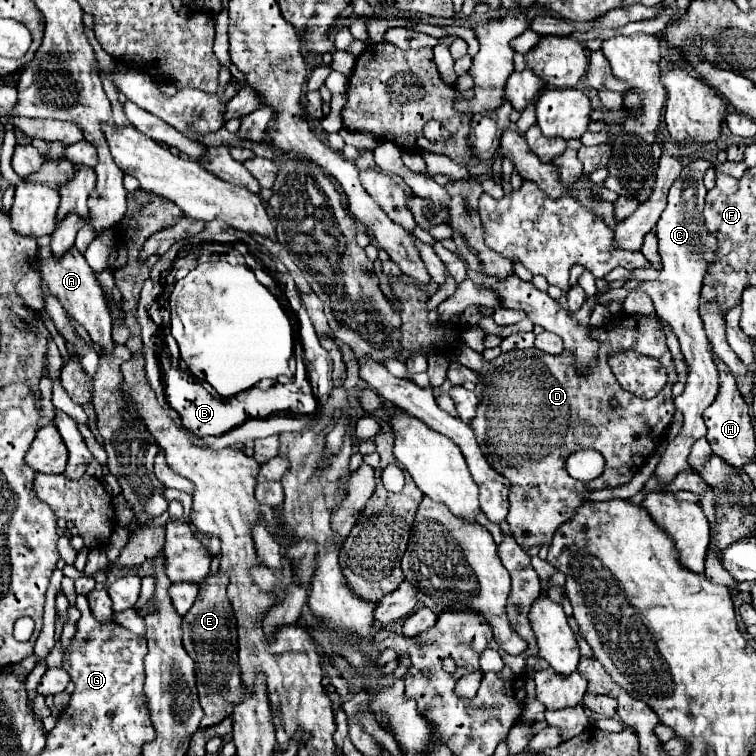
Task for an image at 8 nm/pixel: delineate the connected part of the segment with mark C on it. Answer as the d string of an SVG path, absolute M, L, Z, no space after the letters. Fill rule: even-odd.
M704 159L690 161L690 165L686 165L682 169L682 179L678 179L678 183L674 183L674 187L668 193L668 205L662 211L662 217L658 219L658 223L654 227L656 237L658 237L658 251L662 255L662 265L664 265L658 279L644 281L644 283L640 283L640 281L626 283L626 287L642 289L644 293L650 295L656 315L660 319L664 319L672 327L674 335L678 337L684 361L688 365L686 389L680 397L674 399L678 411L684 415L684 427L678 433L678 437L666 445L666 451L656 467L656 477L664 483L668 483L676 473L690 469L690 465L688 465L690 447L696 439L706 435L702 411L716 399L716 393L718 393L718 369L714 367L714 359L708 351L710 343L708 343L708 337L704 333L704 325L702 325L702 319L698 313L702 281L704 281L704 275L710 269L710 265L716 261L716 251L718 251L718 239L706 229L704 215L702 215L704 197L706 197L702 177L708 167L712 167L712 165Z

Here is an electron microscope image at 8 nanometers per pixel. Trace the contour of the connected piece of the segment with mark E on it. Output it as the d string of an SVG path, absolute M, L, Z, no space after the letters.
M218 571L216 575L208 575L200 583L200 593L192 605L192 609L182 617L182 633L184 633L184 649L192 655L196 667L196 685L200 695L200 705L204 709L204 717L200 727L218 725L222 719L232 715L236 703L242 701L242 681L238 667L238 631L236 617L226 595L228 575Z

